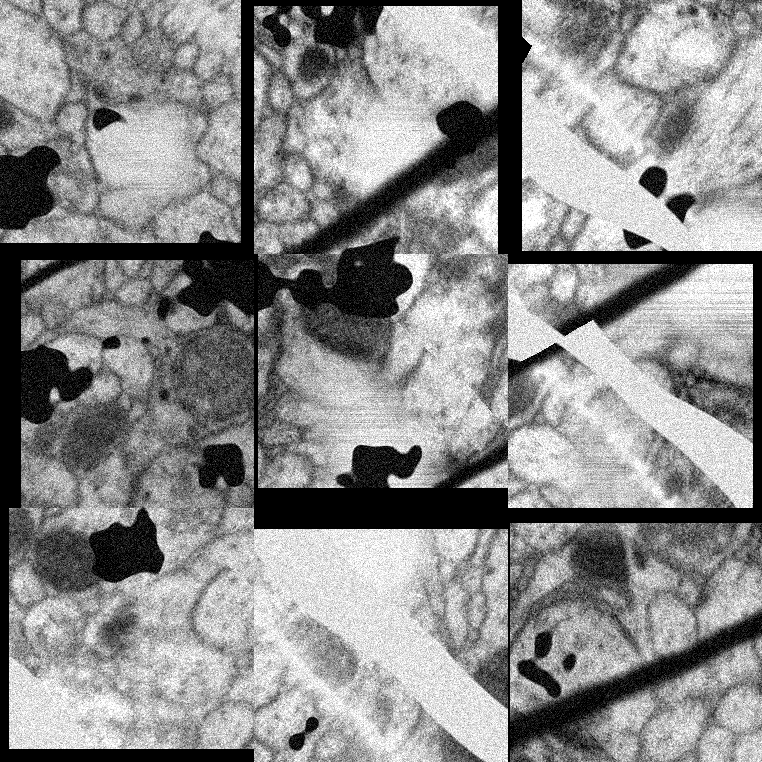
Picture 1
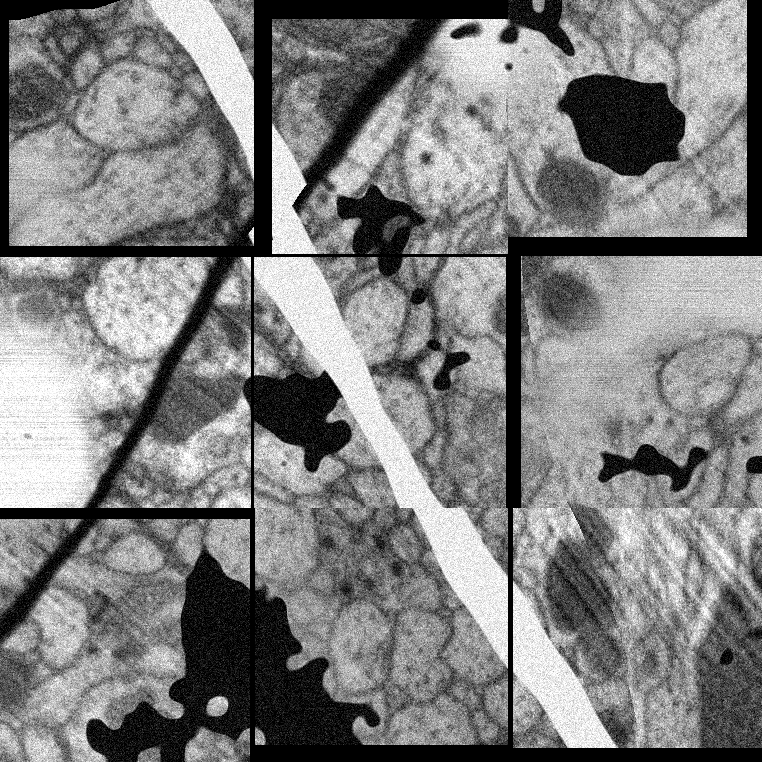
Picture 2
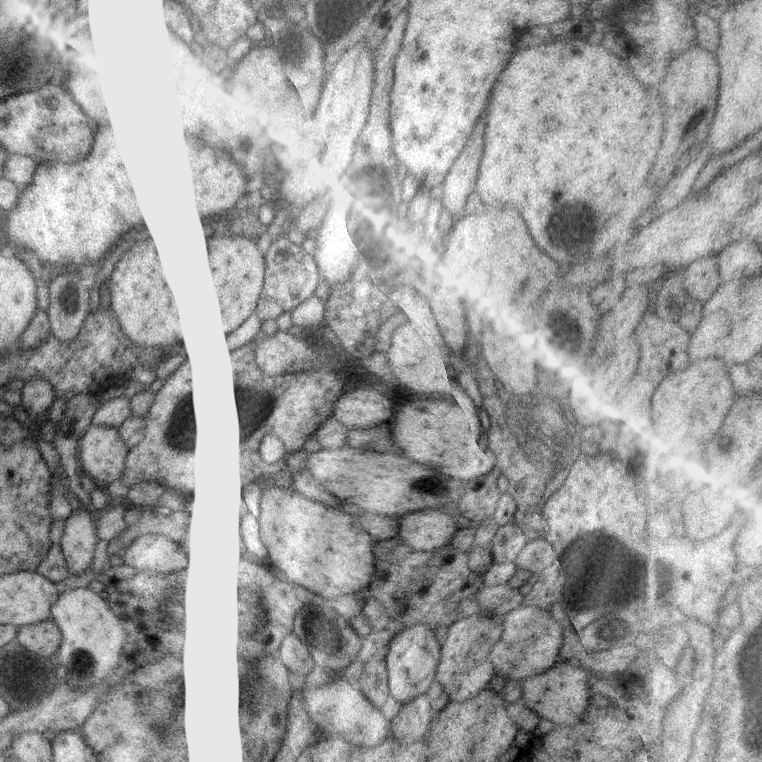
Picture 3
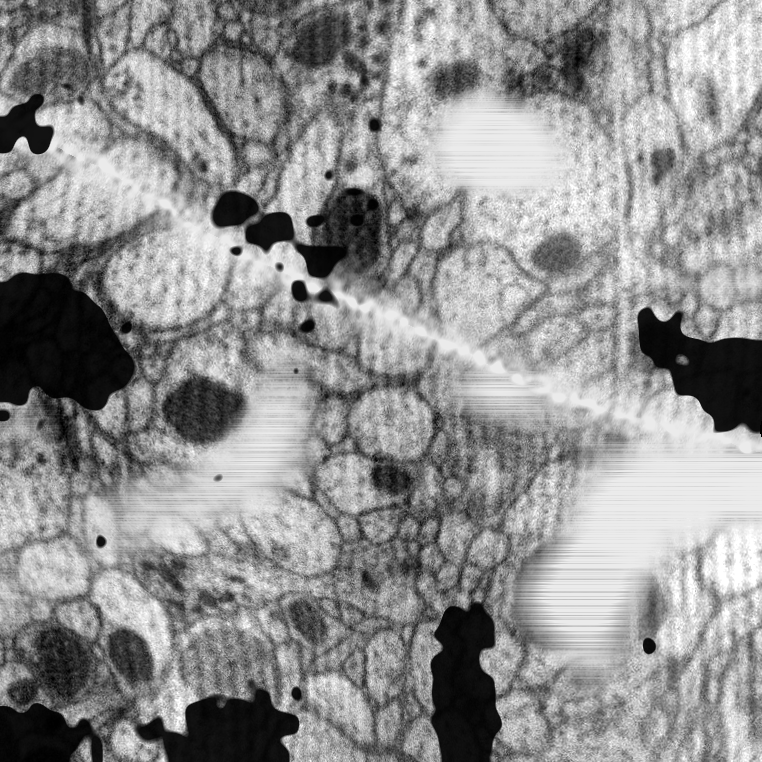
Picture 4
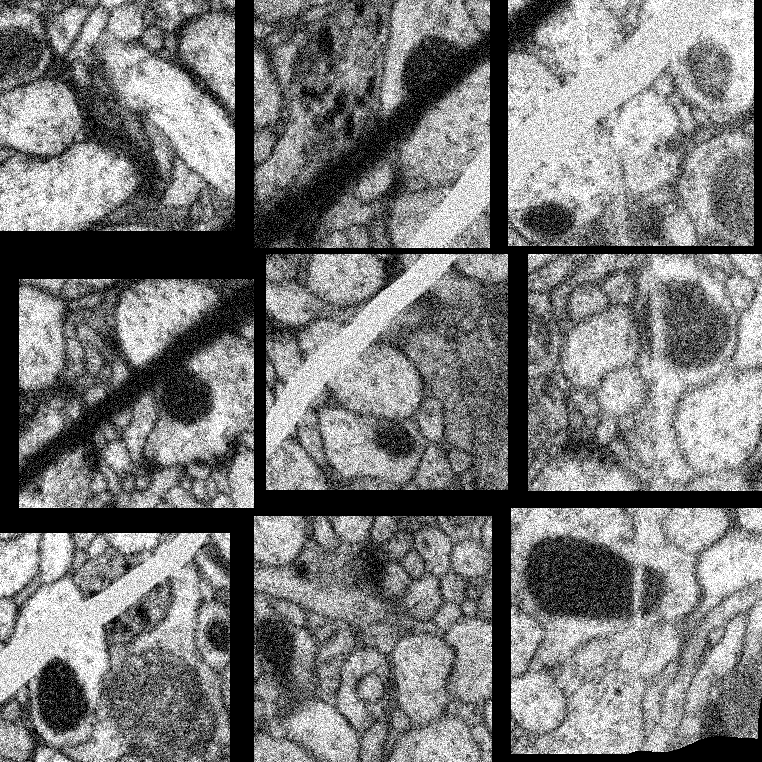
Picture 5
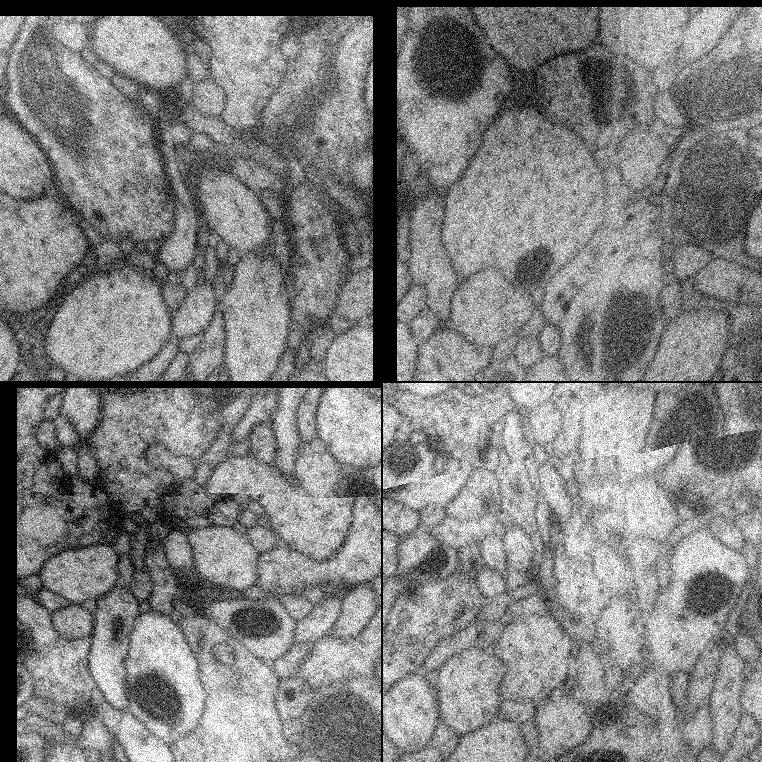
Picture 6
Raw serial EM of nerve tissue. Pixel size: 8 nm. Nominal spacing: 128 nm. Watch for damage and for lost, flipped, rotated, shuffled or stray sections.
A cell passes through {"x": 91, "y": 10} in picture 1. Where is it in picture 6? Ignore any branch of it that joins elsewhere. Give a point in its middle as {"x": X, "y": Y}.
{"x": 392, "y": 516}

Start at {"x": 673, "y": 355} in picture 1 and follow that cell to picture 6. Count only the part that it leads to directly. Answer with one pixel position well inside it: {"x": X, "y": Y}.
{"x": 360, "y": 366}

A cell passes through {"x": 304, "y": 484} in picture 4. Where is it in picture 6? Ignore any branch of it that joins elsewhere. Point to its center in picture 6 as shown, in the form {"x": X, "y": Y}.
{"x": 306, "y": 505}

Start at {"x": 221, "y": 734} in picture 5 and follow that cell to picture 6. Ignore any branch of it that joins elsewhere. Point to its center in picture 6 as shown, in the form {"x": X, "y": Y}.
{"x": 243, "y": 727}

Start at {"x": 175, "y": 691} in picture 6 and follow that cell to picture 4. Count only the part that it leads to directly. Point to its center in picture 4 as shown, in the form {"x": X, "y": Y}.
{"x": 137, "y": 634}

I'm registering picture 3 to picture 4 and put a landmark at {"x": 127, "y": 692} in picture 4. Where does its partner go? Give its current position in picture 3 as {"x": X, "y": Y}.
{"x": 76, "y": 710}

